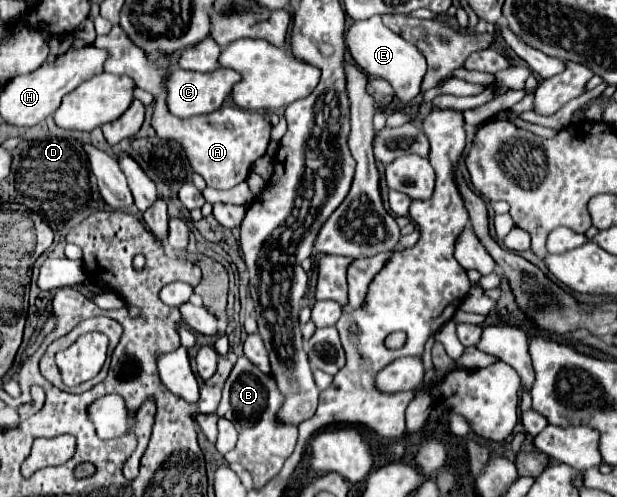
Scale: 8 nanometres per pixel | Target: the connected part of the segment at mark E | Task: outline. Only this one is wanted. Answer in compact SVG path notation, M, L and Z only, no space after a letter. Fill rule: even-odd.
M371 16L367 20L355 22L349 28L349 32L345 32L345 44L347 44L355 64L361 66L367 74L387 80L393 86L393 90L401 102L411 102L421 92L421 82L427 72L425 56L419 52L417 46L403 40L399 34L391 32L381 22L381 16Z

